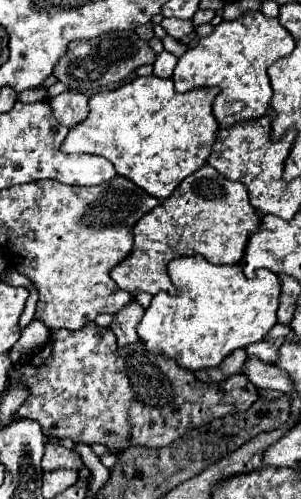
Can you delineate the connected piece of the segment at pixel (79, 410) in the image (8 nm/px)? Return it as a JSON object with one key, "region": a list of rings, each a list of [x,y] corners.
{"region":[[[88,323],[78,331],[52,331],[44,349],[40,349],[34,359],[30,357],[20,371],[24,375],[24,383],[30,387],[30,397],[18,409],[18,417],[36,419],[44,435],[64,433],[60,439],[68,437],[76,443],[88,445],[102,443],[114,451],[128,449],[132,445],[166,447],[178,437],[184,437],[188,431],[206,425],[216,417],[250,409],[258,397],[258,389],[244,373],[236,373],[222,383],[198,381],[192,371],[178,367],[176,361],[146,351],[142,341],[128,347],[118,347],[114,333],[108,327],[98,327],[96,323]]]}

